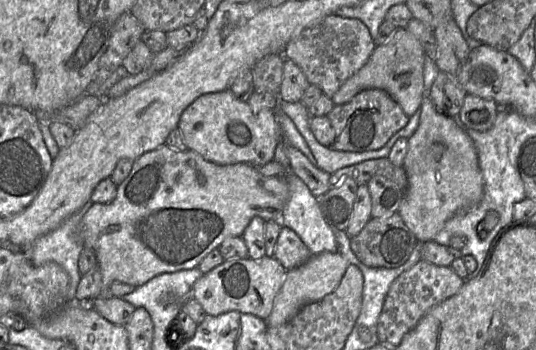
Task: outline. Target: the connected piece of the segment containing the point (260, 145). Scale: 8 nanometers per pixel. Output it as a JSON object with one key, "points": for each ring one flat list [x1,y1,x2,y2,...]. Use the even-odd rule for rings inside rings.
{"points":[[229,89,203,94,196,98,182,112,177,128,187,150,196,152,206,161,218,165,264,165,273,160,275,149,282,139,282,130,274,110,262,108,260,111,253,111,246,102,238,100]]}

